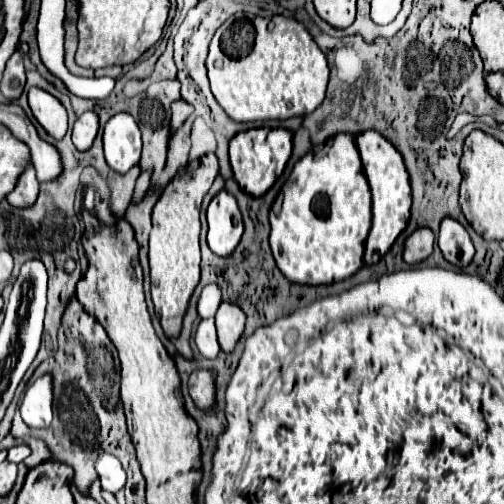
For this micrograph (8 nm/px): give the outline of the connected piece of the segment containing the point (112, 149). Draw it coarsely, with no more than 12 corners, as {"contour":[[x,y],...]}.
{"contour":[[129,112],[109,118],[105,160],[125,174],[139,162],[141,130]]}

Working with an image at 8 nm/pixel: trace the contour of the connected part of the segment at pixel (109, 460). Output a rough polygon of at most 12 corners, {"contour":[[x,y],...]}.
{"contour":[[115,456],[95,464],[103,490],[117,494],[127,476]]}

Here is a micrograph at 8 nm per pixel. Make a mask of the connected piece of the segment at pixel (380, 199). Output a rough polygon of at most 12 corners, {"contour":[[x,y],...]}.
{"contour":[[379,132],[359,134],[373,194],[365,264],[377,264],[407,228],[409,172]]}

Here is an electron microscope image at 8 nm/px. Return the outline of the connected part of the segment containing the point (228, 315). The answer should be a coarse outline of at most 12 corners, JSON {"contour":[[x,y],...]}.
{"contour":[[223,302],[215,314],[219,344],[233,352],[247,314]]}

